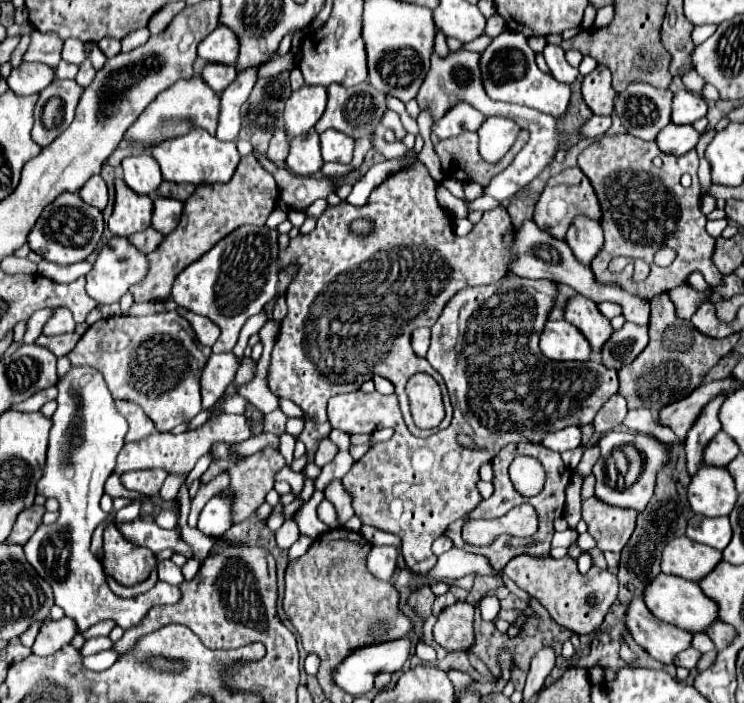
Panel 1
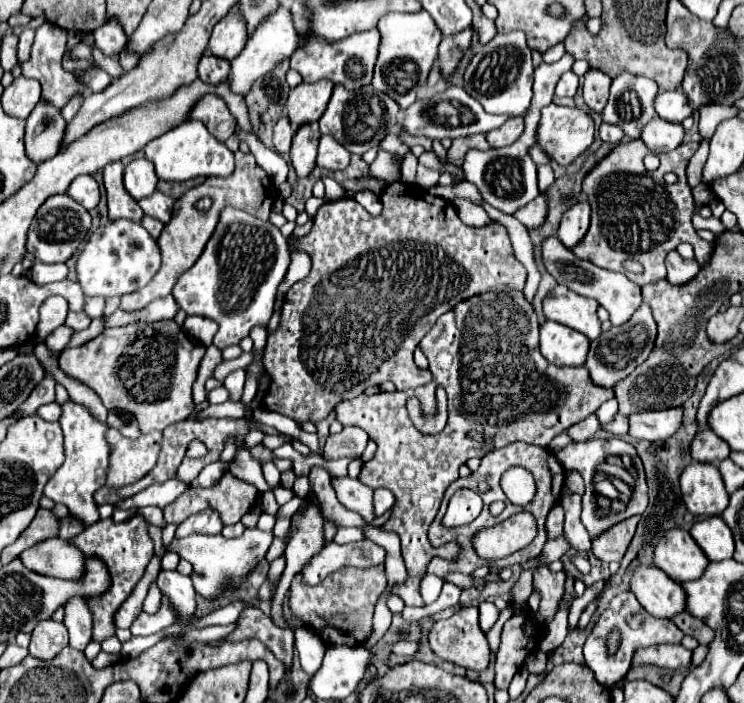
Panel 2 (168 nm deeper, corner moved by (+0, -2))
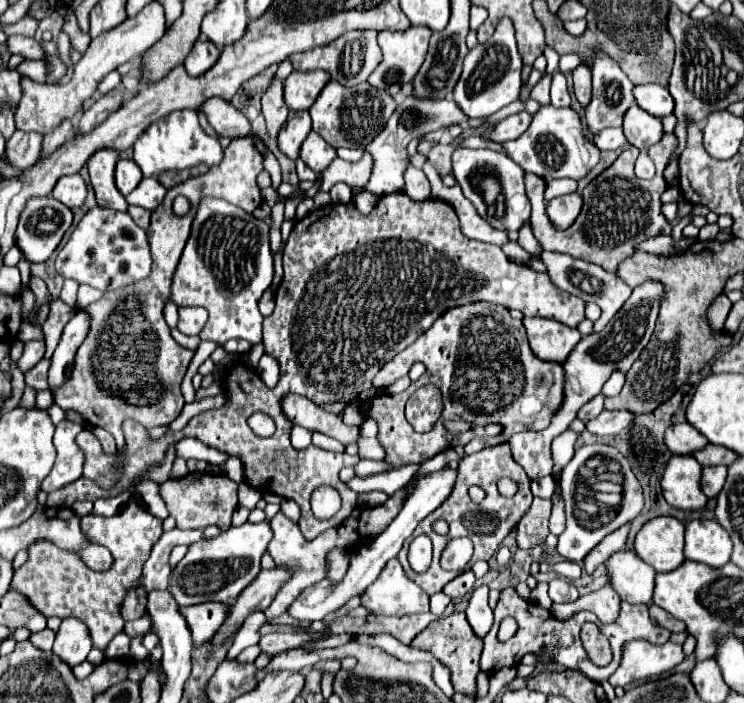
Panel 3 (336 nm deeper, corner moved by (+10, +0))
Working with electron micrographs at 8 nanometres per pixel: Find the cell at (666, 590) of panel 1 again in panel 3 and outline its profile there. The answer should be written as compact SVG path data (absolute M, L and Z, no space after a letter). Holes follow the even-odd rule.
M633 551L615 553L607 567L611 571L611 583L621 601L649 605L655 589L655 569L641 561Z

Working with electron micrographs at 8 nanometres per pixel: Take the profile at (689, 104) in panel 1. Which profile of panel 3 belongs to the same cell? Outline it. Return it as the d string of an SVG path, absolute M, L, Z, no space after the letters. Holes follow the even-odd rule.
M657 83L651 85L637 85L633 89L633 95L637 99L637 105L645 109L647 113L653 113L655 117L671 115L675 109L675 101L667 87L661 87Z

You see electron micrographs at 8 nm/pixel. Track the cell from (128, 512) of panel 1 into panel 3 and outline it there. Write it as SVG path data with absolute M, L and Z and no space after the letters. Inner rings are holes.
M117 495L117 497L111 497L111 499L101 499L101 501L95 501L95 507L93 507L93 513L95 515L101 515L101 517L113 517L117 515L121 509L127 507L131 495Z

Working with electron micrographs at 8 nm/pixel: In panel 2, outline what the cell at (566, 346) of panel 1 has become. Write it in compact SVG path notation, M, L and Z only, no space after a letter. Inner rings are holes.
M555 321L541 325L541 353L555 365L585 365L589 339L571 327Z

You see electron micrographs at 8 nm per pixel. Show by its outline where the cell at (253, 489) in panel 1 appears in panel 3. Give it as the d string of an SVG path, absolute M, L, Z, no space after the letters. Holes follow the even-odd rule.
M189 473L183 479L167 479L159 483L159 495L167 505L169 515L175 519L179 529L205 529L207 525L221 525L227 529L231 525L231 515L237 509L237 485L227 475Z

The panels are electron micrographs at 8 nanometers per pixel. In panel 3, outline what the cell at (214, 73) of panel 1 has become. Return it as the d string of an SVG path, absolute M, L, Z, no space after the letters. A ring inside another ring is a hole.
M201 37L193 45L191 53L187 55L185 69L187 69L189 75L199 77L199 75L203 75L207 69L211 69L215 65L219 55L221 55L221 49L217 49L211 41L205 41L205 37Z

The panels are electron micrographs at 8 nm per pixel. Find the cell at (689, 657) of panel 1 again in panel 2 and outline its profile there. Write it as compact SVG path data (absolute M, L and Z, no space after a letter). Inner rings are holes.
M651 645L645 649L637 649L633 655L631 669L635 667L659 667L659 669L669 669L675 671L679 667L687 667L691 663L691 651L685 649L683 645Z

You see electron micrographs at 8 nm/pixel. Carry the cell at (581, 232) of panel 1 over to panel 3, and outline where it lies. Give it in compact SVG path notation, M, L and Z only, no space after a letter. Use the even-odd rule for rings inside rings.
M571 193L571 195L561 195L555 197L547 203L547 215L553 221L553 227L563 231L573 225L581 211L581 195Z

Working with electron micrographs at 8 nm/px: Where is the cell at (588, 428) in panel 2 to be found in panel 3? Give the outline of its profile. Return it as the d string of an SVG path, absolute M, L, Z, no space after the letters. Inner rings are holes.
M597 395L593 401L585 403L585 405L577 411L577 419L581 419L583 423L595 419L595 417L603 411L603 401L605 401L605 397L603 397L603 395Z

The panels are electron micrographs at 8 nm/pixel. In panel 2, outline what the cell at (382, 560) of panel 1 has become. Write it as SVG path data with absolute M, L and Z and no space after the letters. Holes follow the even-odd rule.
M355 541L347 545L329 543L319 553L315 553L303 567L301 567L301 581L305 585L317 585L329 573L353 565L353 567L373 567L385 561L385 549L375 545L373 541Z

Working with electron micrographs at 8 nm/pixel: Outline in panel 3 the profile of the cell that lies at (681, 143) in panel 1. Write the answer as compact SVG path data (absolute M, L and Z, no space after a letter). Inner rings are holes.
M633 105L633 109L625 113L623 131L627 141L641 151L649 149L651 145L657 145L665 135L661 119L653 117L651 113L645 113L639 105Z

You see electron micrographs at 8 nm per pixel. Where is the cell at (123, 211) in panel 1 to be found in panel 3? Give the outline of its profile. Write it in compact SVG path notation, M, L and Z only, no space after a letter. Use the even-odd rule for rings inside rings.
M105 149L105 151L97 151L89 161L89 177L91 177L91 185L95 189L97 195L97 205L103 209L115 209L115 211L127 211L127 201L115 187L115 179L113 179L113 171L115 171L115 163L117 163L117 151L113 149Z

